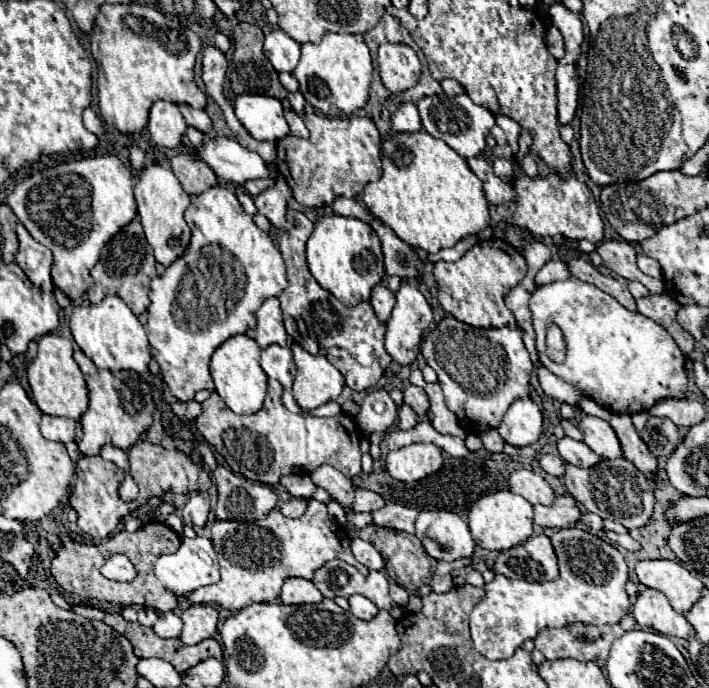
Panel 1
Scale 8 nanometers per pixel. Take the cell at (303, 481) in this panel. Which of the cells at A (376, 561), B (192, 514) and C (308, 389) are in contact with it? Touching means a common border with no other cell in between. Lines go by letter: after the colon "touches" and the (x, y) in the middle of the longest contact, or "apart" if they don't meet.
A: apart
B: apart
C: apart

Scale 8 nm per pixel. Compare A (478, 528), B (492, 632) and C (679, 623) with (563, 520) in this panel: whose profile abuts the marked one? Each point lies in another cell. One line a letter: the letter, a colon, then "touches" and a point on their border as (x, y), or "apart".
A: touches (533, 514)
B: touches (563, 527)
C: apart

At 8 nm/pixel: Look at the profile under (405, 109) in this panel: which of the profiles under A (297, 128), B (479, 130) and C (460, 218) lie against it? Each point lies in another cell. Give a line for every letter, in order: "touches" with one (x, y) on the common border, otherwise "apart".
A: apart
B: touches (419, 114)
C: touches (408, 132)

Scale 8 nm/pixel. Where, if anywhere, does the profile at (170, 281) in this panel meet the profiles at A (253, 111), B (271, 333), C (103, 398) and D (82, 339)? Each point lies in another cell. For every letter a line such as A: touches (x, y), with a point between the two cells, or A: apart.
A: apart
B: touches (260, 306)
C: apart
D: touches (148, 340)

